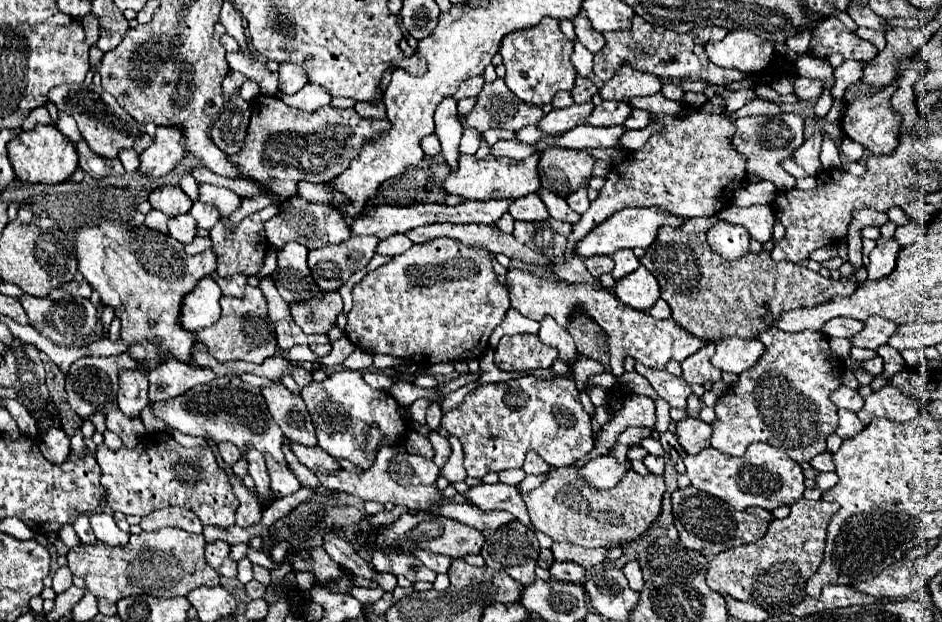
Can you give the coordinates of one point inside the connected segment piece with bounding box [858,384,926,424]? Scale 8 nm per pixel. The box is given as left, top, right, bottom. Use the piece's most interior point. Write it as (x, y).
(889, 401)

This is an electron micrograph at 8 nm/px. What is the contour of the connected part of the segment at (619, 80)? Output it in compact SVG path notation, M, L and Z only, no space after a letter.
M620 68L600 90L602 100L630 100L660 92L662 82L654 74L638 72L634 68Z

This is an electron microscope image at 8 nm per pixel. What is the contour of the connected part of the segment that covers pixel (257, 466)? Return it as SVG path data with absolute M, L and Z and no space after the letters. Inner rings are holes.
M248 450L246 452L246 458L248 458L248 474L254 478L256 482L256 492L260 496L264 496L266 502L272 502L272 488L270 488L270 476L268 476L268 470L266 470L266 462L264 462L264 456L260 452L254 452Z

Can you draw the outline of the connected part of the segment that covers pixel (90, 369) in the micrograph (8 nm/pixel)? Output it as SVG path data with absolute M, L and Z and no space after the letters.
M116 354L106 358L80 358L70 366L70 372L66 374L66 394L70 408L82 418L90 418L92 414L100 412L106 414L108 410L118 408L118 388L120 388L120 372L124 368L136 366L136 362L128 354Z

